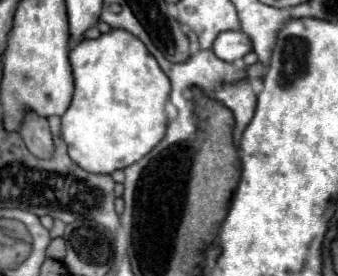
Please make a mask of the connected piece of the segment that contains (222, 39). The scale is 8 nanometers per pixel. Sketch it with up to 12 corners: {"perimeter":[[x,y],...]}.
{"perimeter":[[221,32],[213,52],[225,62],[241,60],[251,50],[243,32]]}

